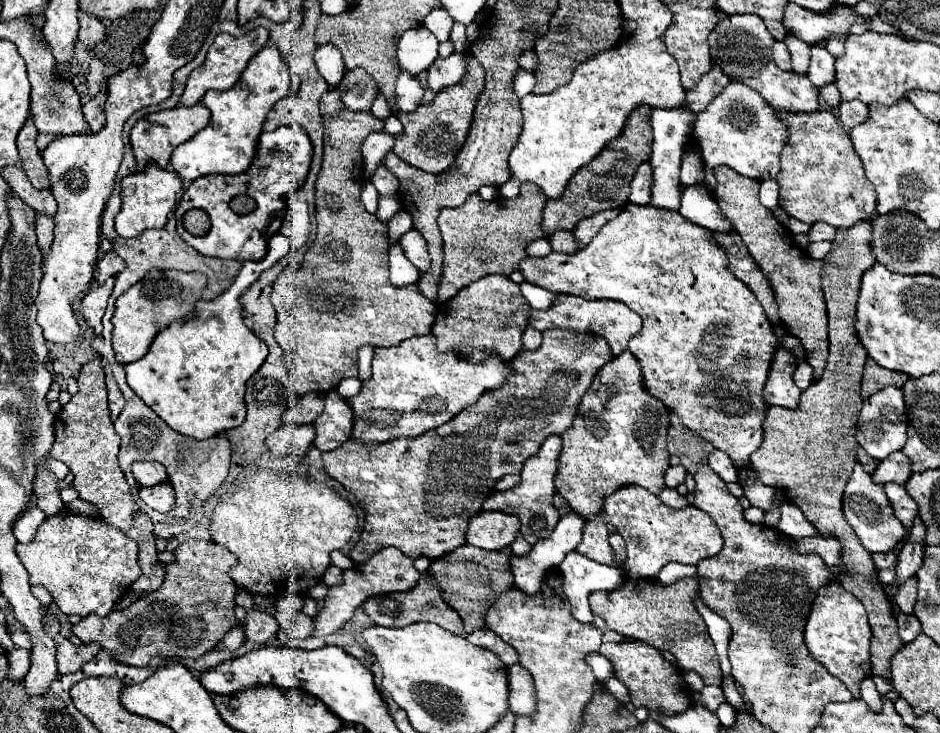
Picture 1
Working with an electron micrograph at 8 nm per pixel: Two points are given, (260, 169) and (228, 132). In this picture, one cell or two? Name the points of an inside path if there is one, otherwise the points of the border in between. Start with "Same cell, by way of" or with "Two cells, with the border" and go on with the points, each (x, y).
Two cells, with the border (192, 181), (204, 177), (204, 175), (235, 175), (247, 171), (254, 160), (258, 141), (263, 133)

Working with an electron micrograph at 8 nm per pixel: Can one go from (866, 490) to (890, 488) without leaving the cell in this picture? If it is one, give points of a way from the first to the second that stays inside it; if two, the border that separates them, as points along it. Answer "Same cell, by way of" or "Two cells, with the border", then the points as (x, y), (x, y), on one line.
Two cells, with the border (883, 486), (883, 490), (886, 492), (886, 495), (888, 496), (888, 501), (892, 506), (894, 517), (898, 519), (898, 521), (904, 526), (905, 534)

